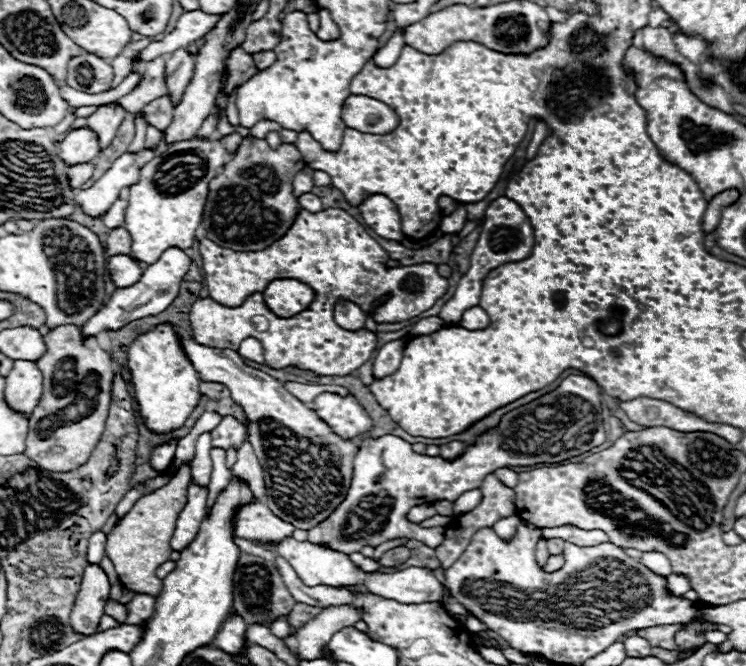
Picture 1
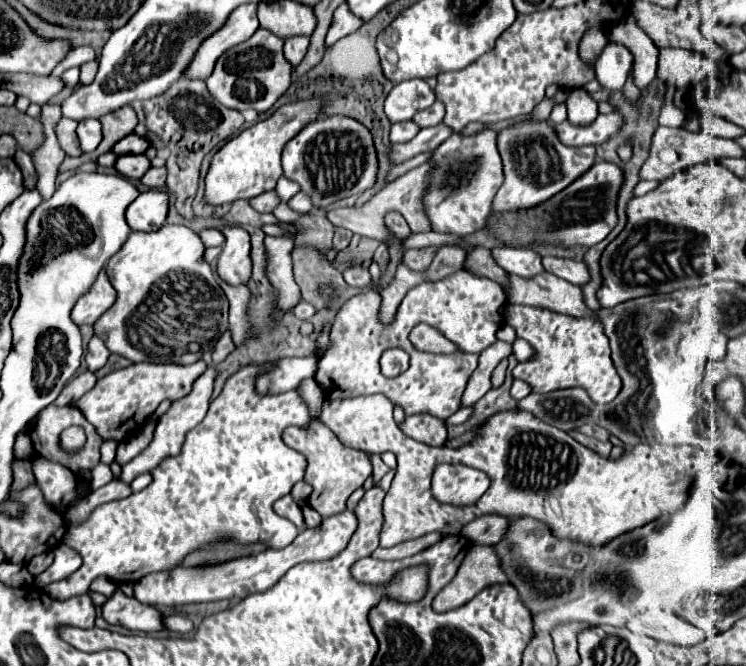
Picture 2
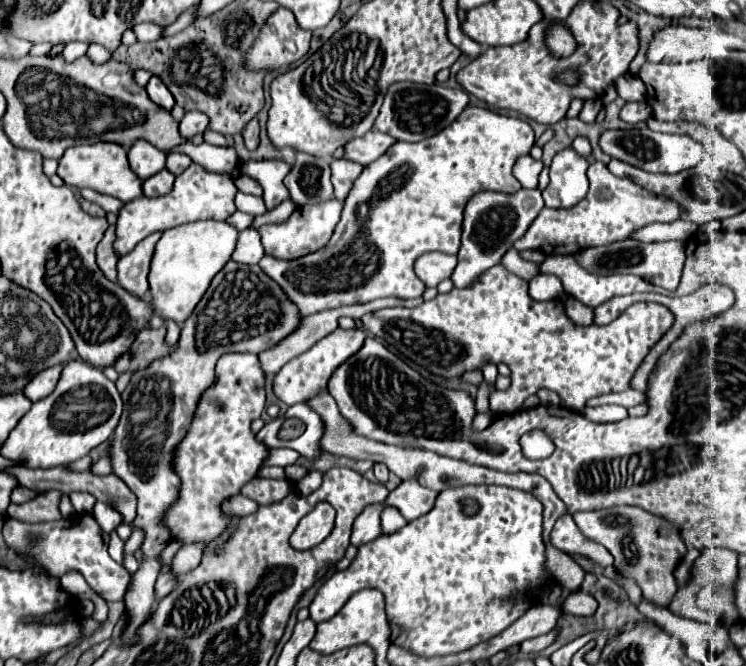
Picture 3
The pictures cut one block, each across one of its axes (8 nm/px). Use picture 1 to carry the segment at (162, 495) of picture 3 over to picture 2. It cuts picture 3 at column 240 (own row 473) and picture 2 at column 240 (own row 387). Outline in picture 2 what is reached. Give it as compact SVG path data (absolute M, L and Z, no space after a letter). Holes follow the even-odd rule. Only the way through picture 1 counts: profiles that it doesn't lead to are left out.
M226 226L222 234L226 236L226 242L218 258L218 274L228 284L244 284L252 274L250 234L238 226Z

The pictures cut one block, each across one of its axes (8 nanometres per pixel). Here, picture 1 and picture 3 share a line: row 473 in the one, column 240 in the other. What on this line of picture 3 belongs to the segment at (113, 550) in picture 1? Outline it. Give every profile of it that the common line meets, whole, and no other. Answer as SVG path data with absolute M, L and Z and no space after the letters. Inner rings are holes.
M238 176L238 178L234 180L234 184L236 184L236 188L238 188L240 192L244 192L244 194L262 196L262 186L260 186L254 178L250 178L250 176Z

